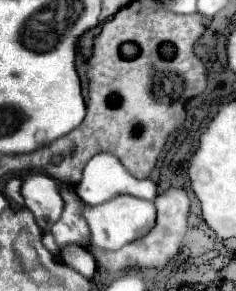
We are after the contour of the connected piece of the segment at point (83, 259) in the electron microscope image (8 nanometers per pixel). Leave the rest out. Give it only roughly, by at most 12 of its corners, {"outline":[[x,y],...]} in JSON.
{"outline":[[79,244],[59,250],[61,262],[75,270],[93,270],[93,256]]}

